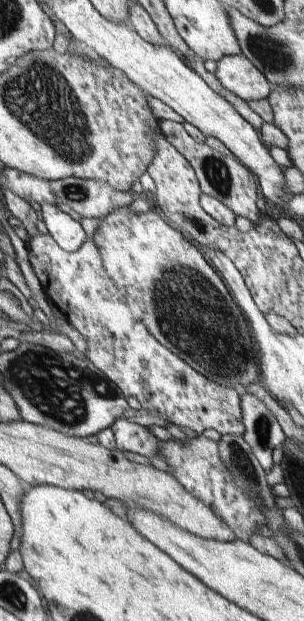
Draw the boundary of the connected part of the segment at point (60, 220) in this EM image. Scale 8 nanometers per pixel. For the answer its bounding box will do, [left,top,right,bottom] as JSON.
[40,203,88,252]

